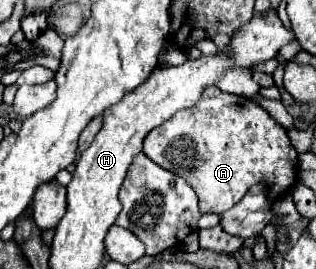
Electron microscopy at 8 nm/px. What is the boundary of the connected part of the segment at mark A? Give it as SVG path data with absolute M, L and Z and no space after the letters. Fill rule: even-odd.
M207 86L207 90L203 90L203 98L195 106L191 106L191 110L179 110L175 118L169 118L167 122L163 122L163 126L151 130L151 134L147 134L147 138L143 140L143 154L161 168L183 176L195 188L203 214L223 214L225 210L235 206L253 184L267 186L271 198L275 200L293 188L299 168L297 150L291 146L287 130L281 124L277 124L261 106L257 106L249 98L225 94L215 86Z

